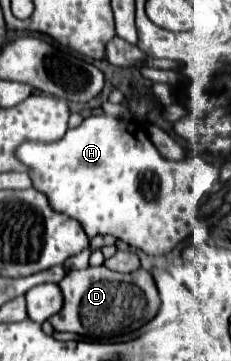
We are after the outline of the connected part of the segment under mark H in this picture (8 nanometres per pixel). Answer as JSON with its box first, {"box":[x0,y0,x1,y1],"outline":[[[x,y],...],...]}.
{"box":[16,114,190,256],"outline":[[[100,114],[100,116],[90,116],[90,118],[86,118],[78,128],[68,130],[62,140],[56,140],[56,142],[50,142],[50,144],[46,144],[46,142],[24,142],[24,144],[16,150],[16,156],[28,166],[28,174],[30,174],[30,180],[32,180],[34,188],[40,190],[40,192],[44,192],[44,194],[48,196],[52,208],[58,210],[58,212],[64,212],[64,214],[72,216],[74,220],[78,220],[78,222],[84,226],[84,230],[86,230],[86,234],[88,234],[90,238],[94,238],[94,236],[98,236],[98,234],[100,234],[100,236],[110,234],[110,236],[114,236],[114,238],[126,242],[130,248],[142,250],[144,254],[162,256],[162,254],[172,252],[172,250],[174,250],[180,242],[184,242],[184,240],[188,238],[188,234],[190,234],[188,222],[186,222],[186,220],[188,220],[186,198],[180,196],[180,192],[176,192],[176,182],[174,182],[174,178],[176,178],[176,174],[174,174],[176,164],[182,164],[182,162],[174,162],[174,160],[162,158],[162,156],[158,154],[158,150],[154,148],[154,144],[148,140],[146,130],[144,130],[140,124],[136,124],[136,122],[122,122],[122,120],[104,116],[104,114]]]}

